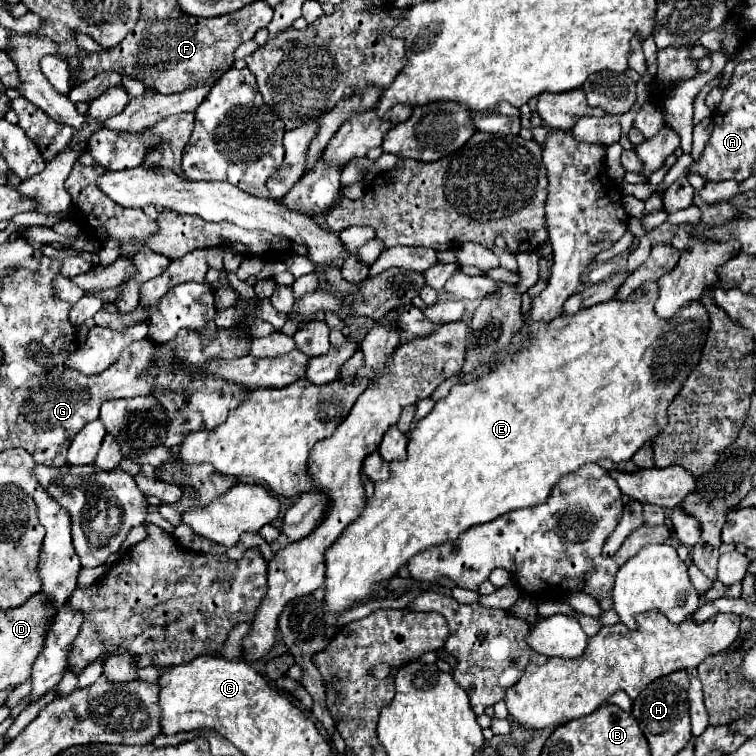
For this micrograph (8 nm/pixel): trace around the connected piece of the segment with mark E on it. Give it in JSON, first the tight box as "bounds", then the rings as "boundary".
{"bounds":[323,282,709,616],"boundary":[[[645,282],[625,302],[619,302],[613,298],[609,302],[585,308],[573,316],[559,316],[557,320],[549,324],[541,324],[541,328],[537,328],[537,336],[533,336],[533,344],[529,344],[529,348],[521,348],[521,356],[517,356],[517,360],[509,360],[509,364],[501,364],[501,368],[495,368],[495,372],[489,372],[489,376],[481,376],[481,380],[455,384],[445,398],[435,402],[435,408],[415,426],[411,440],[407,444],[407,458],[399,462],[397,460],[391,462],[391,478],[375,484],[375,494],[367,500],[367,506],[361,512],[361,516],[353,524],[349,524],[349,528],[345,528],[345,532],[337,538],[337,542],[325,552],[325,584],[323,584],[325,598],[323,602],[327,610],[339,616],[341,612],[353,608],[355,604],[371,600],[375,596],[375,586],[399,574],[399,570],[405,568],[417,552],[425,552],[445,542],[457,542],[457,538],[469,528],[491,522],[507,514],[509,510],[543,504],[551,496],[551,490],[561,476],[573,474],[581,466],[595,464],[601,458],[609,458],[613,462],[631,460],[631,456],[645,442],[653,440],[653,436],[657,436],[657,432],[665,428],[667,406],[679,394],[689,372],[695,368],[701,356],[701,348],[705,344],[707,330],[709,330],[709,316],[701,302],[695,300],[693,304],[687,304],[685,308],[681,308],[681,312],[677,312],[677,316],[673,316],[673,320],[661,320],[653,312],[653,300],[657,300],[657,284]]]}

